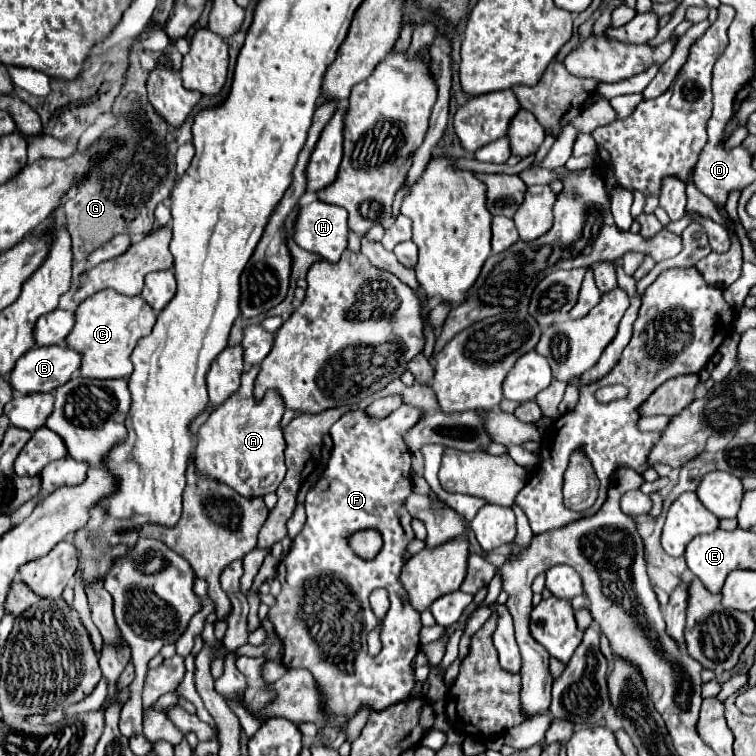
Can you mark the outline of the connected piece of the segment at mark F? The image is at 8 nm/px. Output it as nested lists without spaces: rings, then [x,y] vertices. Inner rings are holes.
[[[401,405],[387,417],[371,417],[363,409],[347,411],[333,427],[333,451],[321,479],[305,497],[307,521],[301,533],[293,539],[289,553],[281,559],[277,567],[277,577],[281,583],[281,593],[277,595],[277,605],[269,609],[269,621],[275,627],[277,637],[283,643],[283,665],[287,669],[303,667],[309,669],[319,685],[319,691],[325,693],[325,709],[335,715],[335,723],[341,725],[345,717],[353,717],[361,705],[369,705],[375,711],[387,709],[395,703],[405,701],[411,695],[415,685],[411,661],[419,651],[419,631],[421,621],[419,613],[411,607],[407,591],[399,581],[403,567],[403,553],[407,543],[413,539],[411,517],[403,501],[411,495],[411,451],[401,433],[407,433],[425,415],[423,409]],[[363,529],[377,529],[383,537],[383,547],[373,561],[359,559],[351,547],[349,537]],[[385,587],[389,593],[391,607],[383,619],[381,643],[383,649],[377,657],[367,655],[367,633],[379,625],[375,613],[369,605],[369,595],[373,589]]]

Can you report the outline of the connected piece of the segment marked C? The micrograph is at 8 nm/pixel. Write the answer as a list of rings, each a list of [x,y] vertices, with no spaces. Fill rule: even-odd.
[[[105,289],[77,307],[77,321],[73,331],[67,335],[67,345],[83,355],[83,365],[79,373],[91,379],[129,379],[133,365],[129,355],[133,353],[137,341],[151,333],[155,325],[155,313],[143,297],[127,297],[115,289]]]

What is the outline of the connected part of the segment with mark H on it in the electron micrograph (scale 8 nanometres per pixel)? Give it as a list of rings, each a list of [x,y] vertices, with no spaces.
[[[313,201],[297,217],[295,243],[321,255],[329,263],[337,263],[347,249],[347,235],[347,211],[343,207]]]

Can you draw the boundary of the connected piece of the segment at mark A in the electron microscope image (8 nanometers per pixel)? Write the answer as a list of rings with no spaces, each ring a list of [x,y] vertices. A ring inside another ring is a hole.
[[[251,367],[241,375],[241,387],[223,405],[219,405],[211,417],[197,431],[195,449],[195,473],[199,477],[215,479],[235,489],[247,499],[273,493],[285,477],[285,439],[279,429],[279,421],[285,413],[283,401],[275,391],[269,391],[261,403],[255,403],[253,383],[259,367]]]

